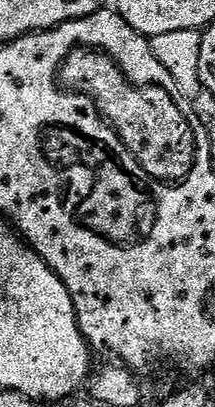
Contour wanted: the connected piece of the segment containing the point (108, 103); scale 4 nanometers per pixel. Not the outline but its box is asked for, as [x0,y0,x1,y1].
[58,47,196,184]

